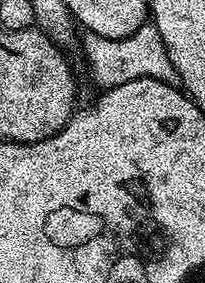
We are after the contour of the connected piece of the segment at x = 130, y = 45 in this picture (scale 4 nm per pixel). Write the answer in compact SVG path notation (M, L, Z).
M152 22L141 24L130 36L103 38L89 34L85 38L81 44L85 60L89 63L89 72L93 75L94 82L101 84L102 89L114 88L144 76L171 85L178 83L177 71L167 54L167 46L163 46L163 38L159 38L159 30Z

